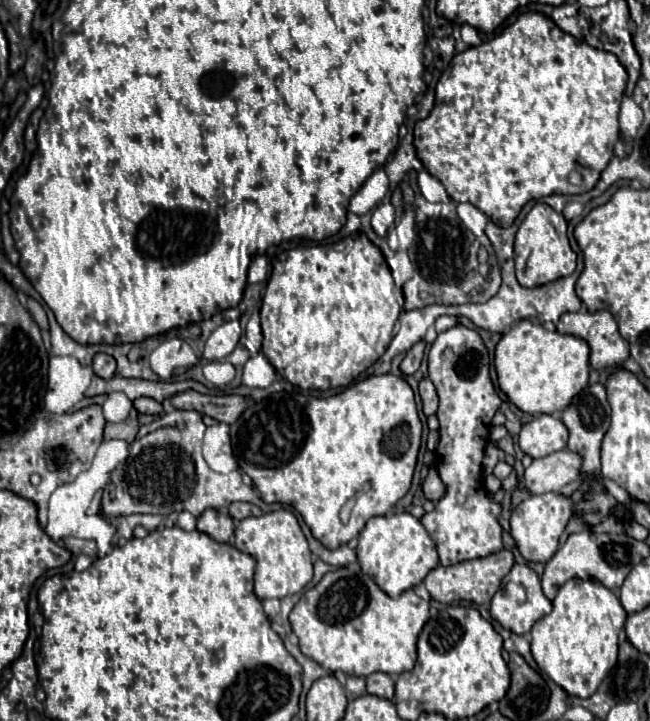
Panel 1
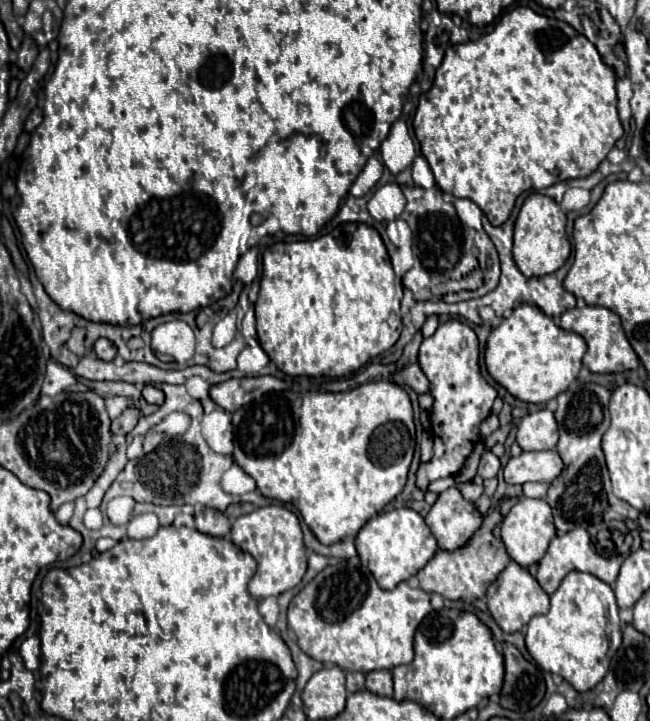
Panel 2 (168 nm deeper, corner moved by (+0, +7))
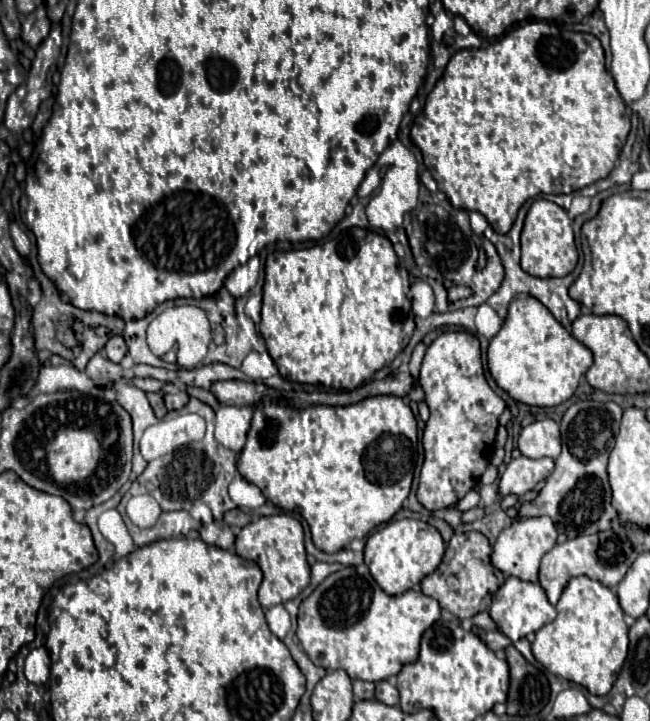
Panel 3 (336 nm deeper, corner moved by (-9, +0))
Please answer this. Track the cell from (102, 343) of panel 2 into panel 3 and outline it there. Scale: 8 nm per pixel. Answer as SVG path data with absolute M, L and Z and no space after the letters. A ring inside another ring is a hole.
M112 337L112 339L104 345L104 355L106 355L110 361L114 361L114 363L120 363L126 353L128 353L128 347L126 347L126 343L124 343L122 337Z

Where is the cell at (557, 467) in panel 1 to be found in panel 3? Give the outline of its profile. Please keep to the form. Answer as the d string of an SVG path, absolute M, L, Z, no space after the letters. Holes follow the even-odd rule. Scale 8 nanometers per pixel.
M518 457L512 459L500 477L500 495L524 495L526 491L532 491L540 481L544 481L554 471L552 459L528 459Z

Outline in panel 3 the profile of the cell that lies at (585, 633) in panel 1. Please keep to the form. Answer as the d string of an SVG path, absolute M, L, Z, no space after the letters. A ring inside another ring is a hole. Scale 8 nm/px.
M574 577L568 581L560 601L558 617L536 631L532 653L550 673L586 687L592 695L606 695L628 653L628 627L618 597L602 583L590 577Z

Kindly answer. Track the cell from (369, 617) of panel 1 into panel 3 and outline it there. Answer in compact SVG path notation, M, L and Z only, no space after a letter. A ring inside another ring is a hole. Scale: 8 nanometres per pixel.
M344 567L332 575L328 575L310 597L306 597L300 603L298 611L298 629L296 635L302 643L302 649L310 657L310 661L318 667L324 667L326 671L344 669L352 679L362 681L384 681L392 675L398 675L398 671L406 663L414 663L418 659L420 651L420 639L422 633L438 621L441 615L441 607L436 599L420 593L420 591L406 591L402 595L388 595L384 593L378 583L368 575L360 575L354 567Z

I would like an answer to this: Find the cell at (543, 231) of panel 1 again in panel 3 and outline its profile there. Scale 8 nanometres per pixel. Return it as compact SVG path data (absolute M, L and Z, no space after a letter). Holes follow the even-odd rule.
M536 199L526 215L522 229L522 269L534 277L564 277L578 263L572 219L552 201Z

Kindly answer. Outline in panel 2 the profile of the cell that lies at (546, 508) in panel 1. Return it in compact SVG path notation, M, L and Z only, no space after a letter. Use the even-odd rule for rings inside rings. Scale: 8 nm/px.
M521 498L509 514L501 522L501 540L505 544L505 550L513 562L517 562L521 568L529 568L531 564L537 564L541 556L545 556L549 540L555 536L551 508L545 504L545 500L535 498Z

